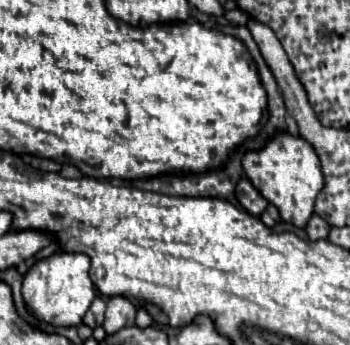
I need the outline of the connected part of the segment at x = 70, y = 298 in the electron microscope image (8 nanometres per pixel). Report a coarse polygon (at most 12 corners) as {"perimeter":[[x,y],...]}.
{"perimeter":[[54,252],[26,272],[28,308],[78,326],[96,288],[90,258]]}

